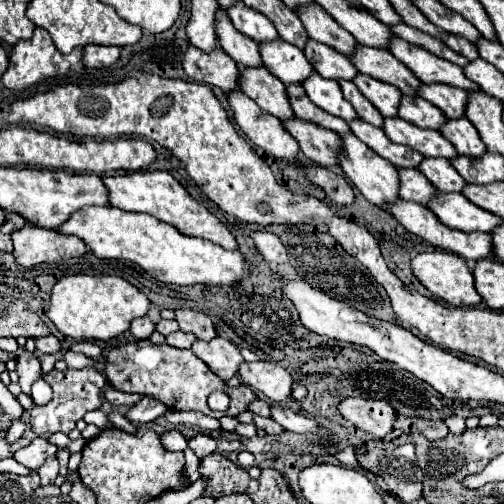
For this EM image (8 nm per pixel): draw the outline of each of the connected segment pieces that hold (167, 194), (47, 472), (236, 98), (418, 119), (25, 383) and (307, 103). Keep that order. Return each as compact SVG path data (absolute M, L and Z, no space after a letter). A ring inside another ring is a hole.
M134 172L134 174L114 174L104 176L104 184L108 186L112 206L128 212L146 212L154 218L174 226L182 234L212 240L220 244L226 250L238 250L236 238L230 234L230 230L200 202L196 202L184 186L170 174L170 172Z
M48 458L42 468L38 470L40 474L40 486L48 486L48 484L54 484L56 476L58 476L58 460L56 458Z
M244 92L228 94L228 102L234 112L234 120L256 146L276 160L286 160L290 164L296 162L300 148L278 118L258 108L258 104L252 102Z
M402 96L398 116L418 128L430 130L440 130L448 122L448 118L444 116L444 112L440 112L440 108L428 104L424 98L418 96Z
M32 352L20 354L20 356L18 356L18 364L16 364L16 372L18 372L18 376L20 376L18 384L22 386L22 392L31 394L32 384L42 378L40 360L38 360Z
M286 86L288 88L288 98L290 98L290 104L292 104L292 110L296 114L296 118L300 120L308 120L316 126L322 126L322 128L328 128L340 136L348 136L352 134L350 126L342 120L342 118L336 118L328 112L322 112L304 92L302 86Z

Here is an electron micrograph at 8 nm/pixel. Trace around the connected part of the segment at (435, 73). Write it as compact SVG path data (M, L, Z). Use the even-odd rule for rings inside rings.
M394 38L390 48L388 48L402 64L406 64L424 84L450 84L462 90L474 90L476 84L466 78L464 70L444 58L438 58L426 50L420 50L418 46Z

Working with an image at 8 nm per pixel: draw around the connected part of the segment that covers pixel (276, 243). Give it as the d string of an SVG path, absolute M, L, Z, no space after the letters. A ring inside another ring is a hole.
M252 232L250 234L256 250L268 260L268 262L274 262L274 264L284 264L288 260L288 254L286 254L286 248L282 244L282 240L272 234L272 232Z

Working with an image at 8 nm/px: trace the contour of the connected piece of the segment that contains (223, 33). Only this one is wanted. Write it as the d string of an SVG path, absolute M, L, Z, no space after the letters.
M220 10L220 20L218 20L218 40L222 50L242 68L262 68L262 58L260 58L260 48L258 44L236 32L236 28L232 28L232 22L228 20L226 12Z

